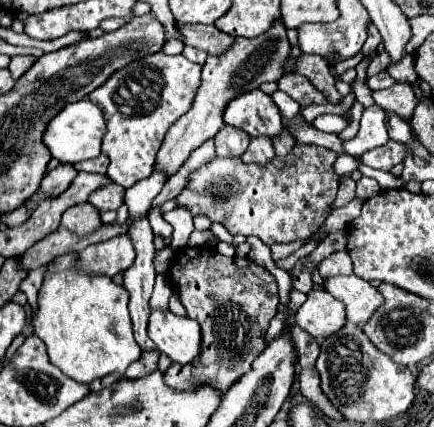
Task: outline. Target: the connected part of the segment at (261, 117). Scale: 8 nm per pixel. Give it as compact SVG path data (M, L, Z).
M258 88L244 92L244 96L236 96L236 100L224 110L224 122L248 132L250 136L278 138L284 130L278 106Z

